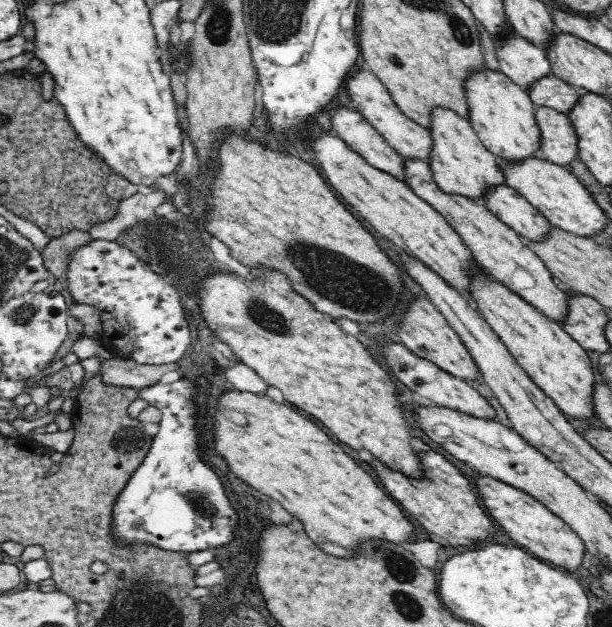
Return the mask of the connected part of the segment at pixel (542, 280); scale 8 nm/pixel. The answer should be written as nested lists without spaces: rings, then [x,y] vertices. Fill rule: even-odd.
[[[405,160],[405,183],[433,209],[436,209],[463,239],[474,259],[493,279],[559,324],[568,311],[568,295],[541,260],[511,227],[497,219],[483,203],[461,195],[444,193],[433,181],[428,162]]]

